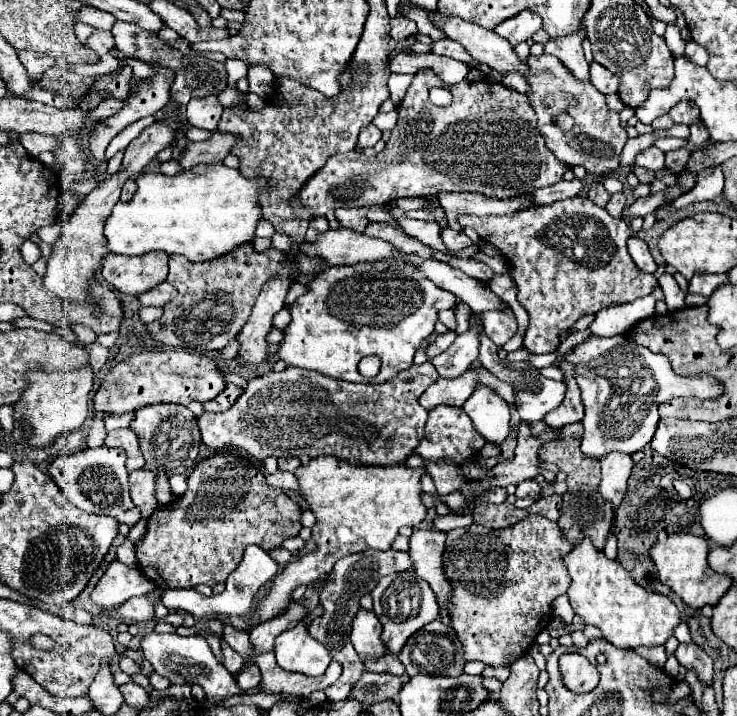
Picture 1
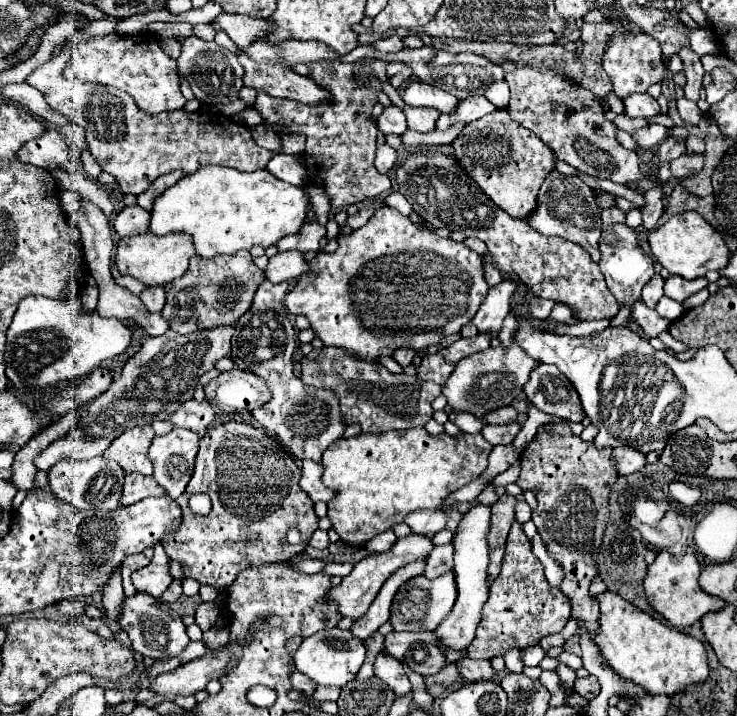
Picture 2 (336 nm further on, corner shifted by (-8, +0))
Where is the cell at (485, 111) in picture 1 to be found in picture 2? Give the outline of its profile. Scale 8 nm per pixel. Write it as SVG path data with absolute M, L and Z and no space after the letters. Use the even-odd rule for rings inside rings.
M496 109L494 113L468 123L464 127L464 131L460 133L460 137L454 141L454 157L470 173L470 177L474 177L474 181L480 185L480 189L500 209L504 209L510 217L516 217L516 219L526 219L536 209L538 189L540 189L546 173L550 173L550 169L554 169L554 153L534 133L530 133L528 129L524 129L522 125L512 121L510 115L506 113L506 109Z

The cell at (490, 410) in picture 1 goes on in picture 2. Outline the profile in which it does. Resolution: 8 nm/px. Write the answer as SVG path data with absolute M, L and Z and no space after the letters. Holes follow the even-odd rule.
M474 505L464 519L458 525L458 531L454 535L454 573L456 573L456 585L458 585L458 597L452 607L452 611L446 615L446 619L434 629L434 635L438 643L442 645L442 651L446 649L466 649L472 639L474 631L478 627L478 621L482 617L482 605L488 597L488 587L486 587L486 569L488 569L488 527L490 527L490 507L484 505Z

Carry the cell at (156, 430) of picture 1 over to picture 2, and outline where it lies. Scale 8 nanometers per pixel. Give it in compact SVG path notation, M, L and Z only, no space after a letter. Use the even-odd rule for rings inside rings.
M174 429L164 437L154 437L148 453L154 465L154 479L172 499L184 493L194 471L196 453L198 435L186 429Z

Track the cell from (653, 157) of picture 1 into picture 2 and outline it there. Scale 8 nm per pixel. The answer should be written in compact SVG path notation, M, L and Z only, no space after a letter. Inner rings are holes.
M696 153L696 155L682 155L678 159L672 161L672 175L680 181L692 177L694 173L698 175L704 167L704 155Z

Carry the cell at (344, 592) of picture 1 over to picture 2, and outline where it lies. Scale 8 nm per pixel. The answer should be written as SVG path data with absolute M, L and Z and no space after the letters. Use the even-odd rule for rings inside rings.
M448 543L448 545L442 545L442 547L434 547L430 557L426 559L426 571L424 571L424 577L438 577L446 571L450 571L454 567L454 543Z

